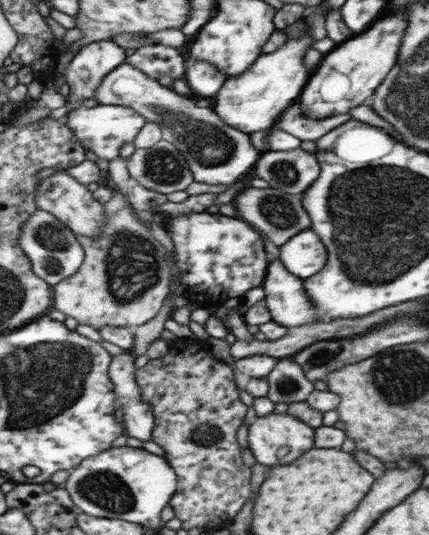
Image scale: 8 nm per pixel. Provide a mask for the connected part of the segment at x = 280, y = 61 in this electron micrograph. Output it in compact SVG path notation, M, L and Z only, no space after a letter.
M303 18L302 22L305 25L302 35L287 38L287 42L277 50L257 56L255 63L245 72L224 80L219 91L211 98L211 108L225 124L248 135L257 130L271 128L273 122L281 116L281 112L291 107L295 98L300 96L301 88L305 88L303 84L308 82L303 56L313 43L309 36L309 24L304 22Z

